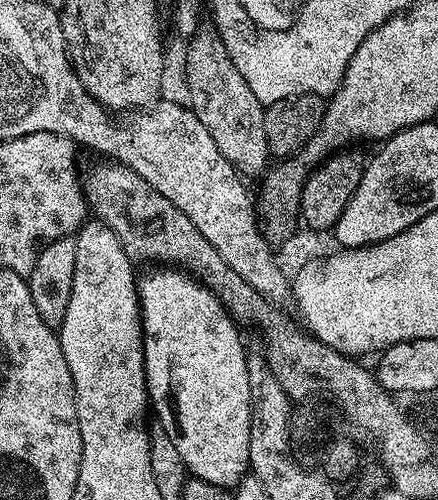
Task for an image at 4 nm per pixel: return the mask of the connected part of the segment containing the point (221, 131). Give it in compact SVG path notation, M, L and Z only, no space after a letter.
M197 28L191 34L188 54L184 57L184 85L188 88L187 104L194 115L210 131L210 139L214 139L218 151L226 155L226 159L236 172L245 178L259 178L269 168L270 154L266 143L266 127L264 126L265 106L246 87L246 79L242 79L238 67L234 67L234 59L226 51L226 43L222 43L220 34L215 28Z

